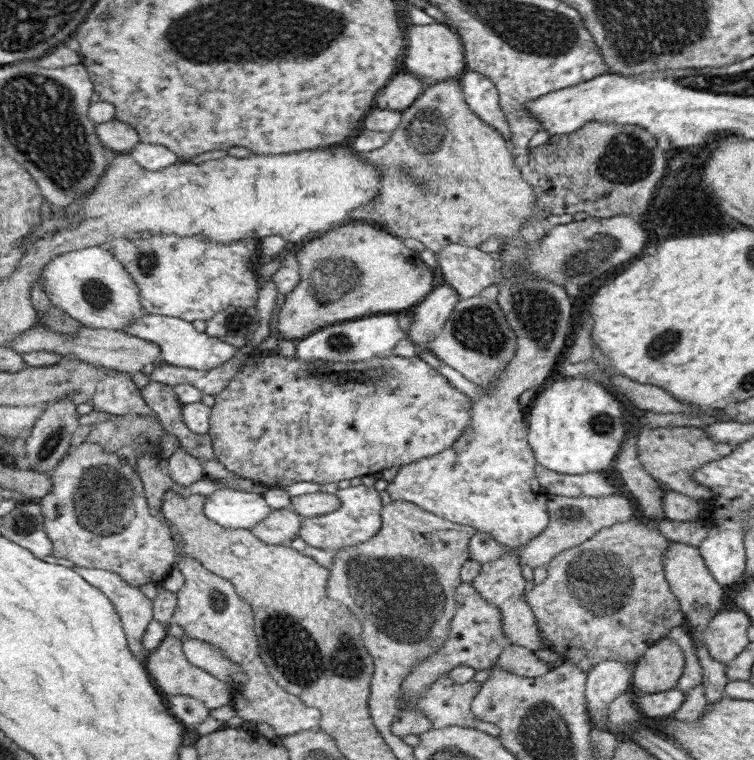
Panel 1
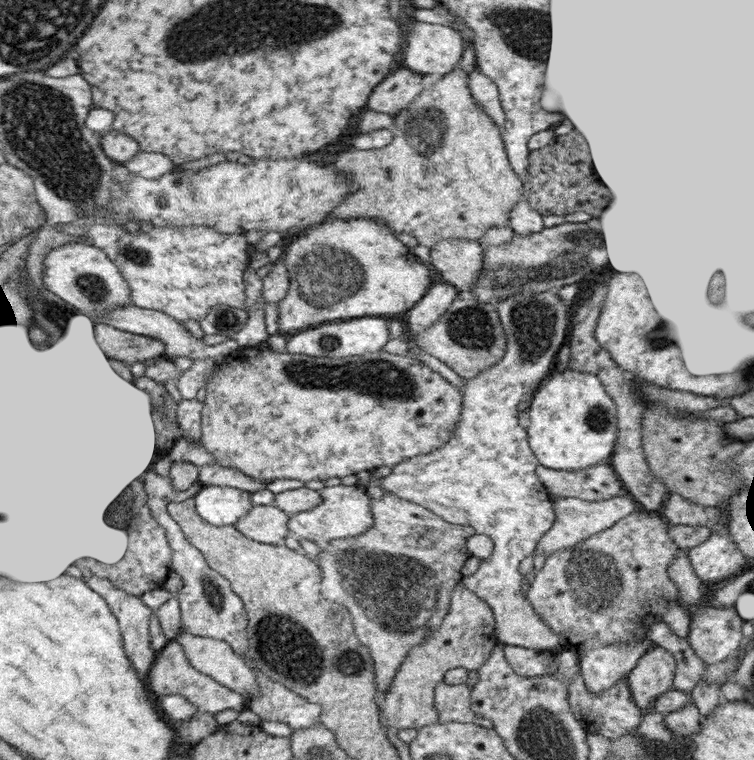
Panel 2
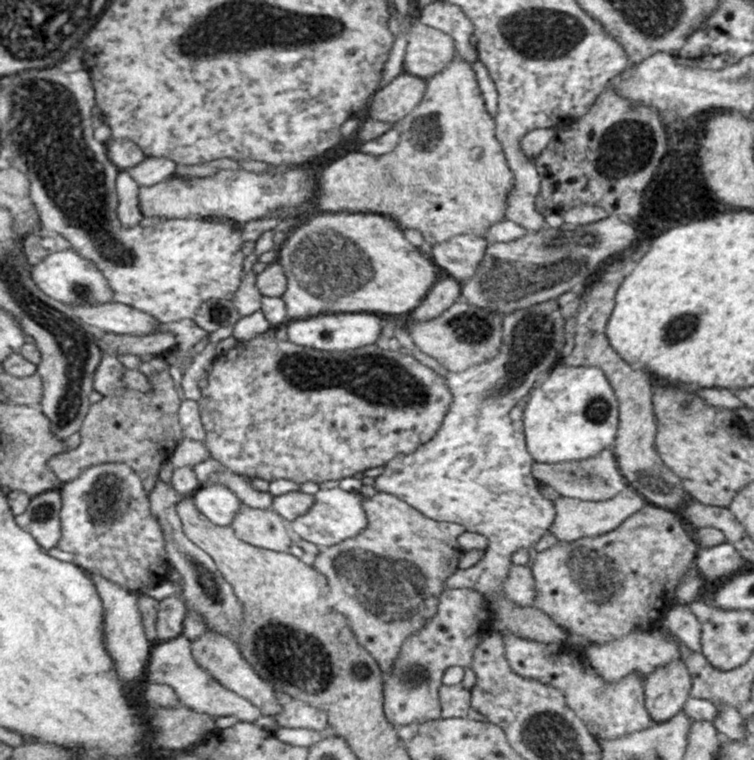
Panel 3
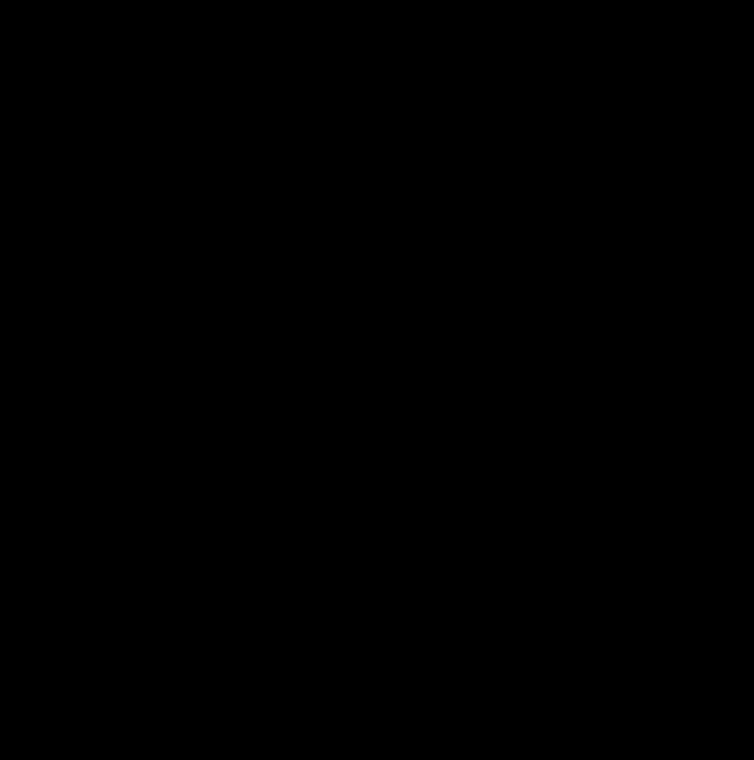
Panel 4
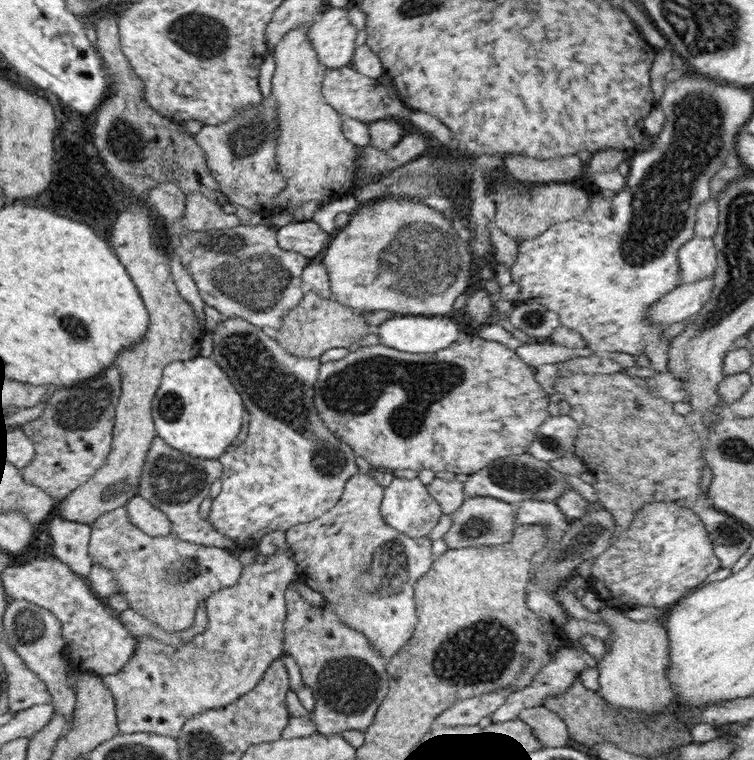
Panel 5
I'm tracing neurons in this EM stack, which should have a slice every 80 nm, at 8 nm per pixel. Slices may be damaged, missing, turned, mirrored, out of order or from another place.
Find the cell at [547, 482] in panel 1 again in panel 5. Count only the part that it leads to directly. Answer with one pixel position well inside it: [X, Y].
[175, 484]

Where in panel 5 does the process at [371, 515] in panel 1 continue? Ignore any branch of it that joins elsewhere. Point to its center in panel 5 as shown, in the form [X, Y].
[405, 506]

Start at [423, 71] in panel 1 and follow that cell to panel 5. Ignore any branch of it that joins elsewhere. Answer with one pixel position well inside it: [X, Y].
[332, 38]

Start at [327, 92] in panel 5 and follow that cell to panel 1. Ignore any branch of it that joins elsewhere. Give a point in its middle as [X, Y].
[403, 91]

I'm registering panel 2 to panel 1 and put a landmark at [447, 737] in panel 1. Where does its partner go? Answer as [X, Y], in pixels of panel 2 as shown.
[447, 734]

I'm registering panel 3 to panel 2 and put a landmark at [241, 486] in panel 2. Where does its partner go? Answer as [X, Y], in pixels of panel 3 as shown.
[244, 488]

